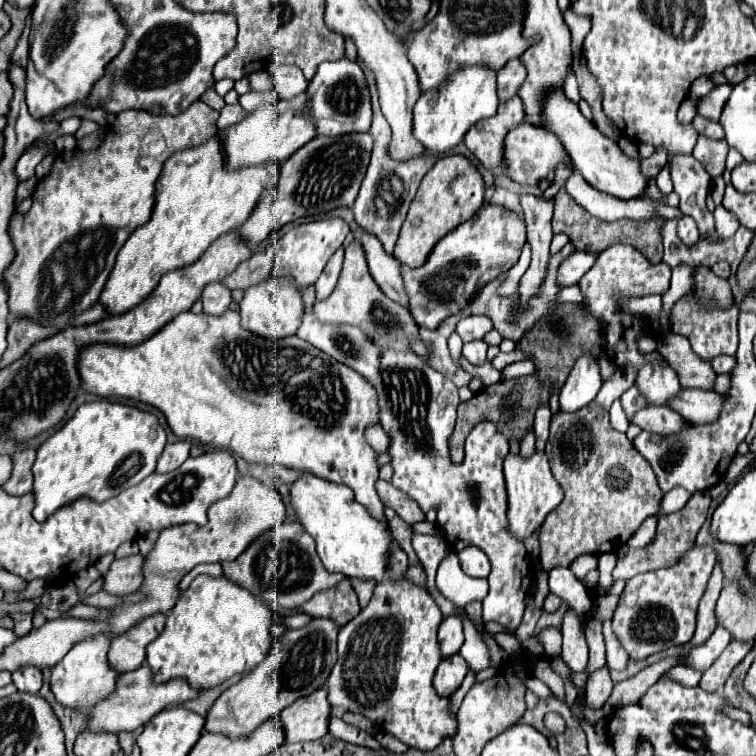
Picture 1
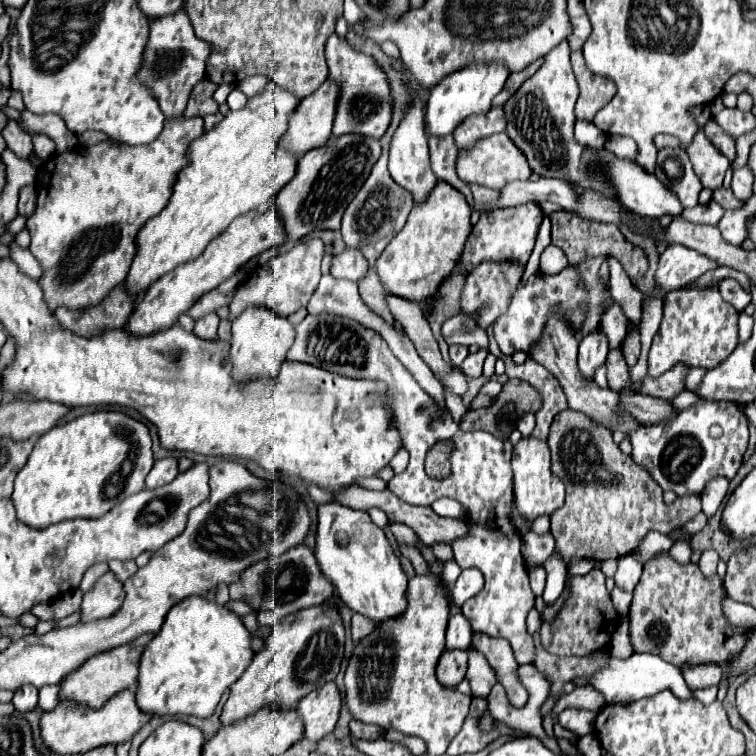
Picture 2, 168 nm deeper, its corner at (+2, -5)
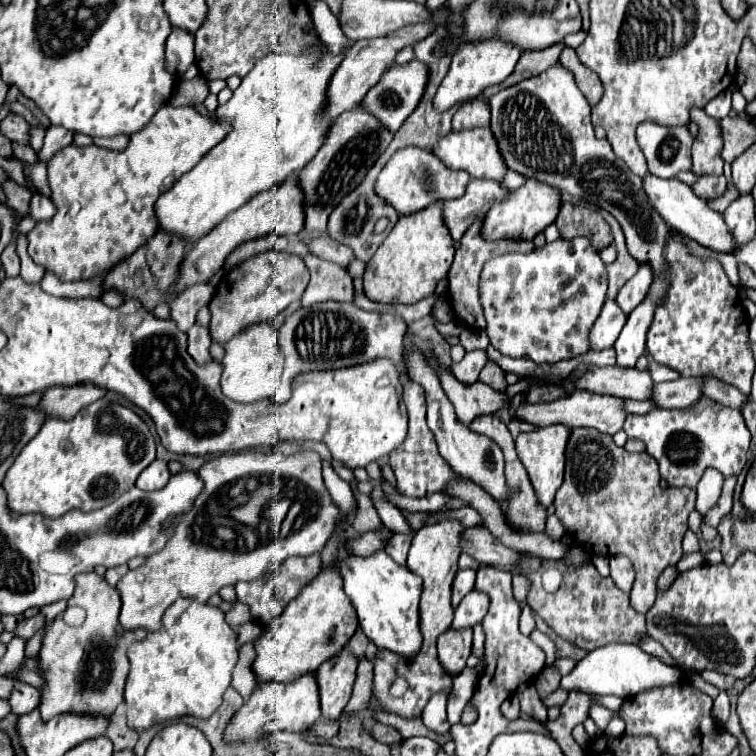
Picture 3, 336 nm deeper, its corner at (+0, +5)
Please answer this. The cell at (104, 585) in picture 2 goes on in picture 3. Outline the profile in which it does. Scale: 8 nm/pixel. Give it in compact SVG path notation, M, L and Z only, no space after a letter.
M96 572L78 574L76 590L68 600L68 606L84 608L86 622L80 628L76 628L68 626L62 620L62 616L56 616L52 624L48 624L40 648L40 660L44 668L42 678L46 680L40 698L42 718L50 720L56 714L64 712L88 712L110 716L116 710L116 706L124 700L124 686L130 674L130 662L126 660L130 638L126 638L126 632L116 632L122 630L118 624L120 592Z

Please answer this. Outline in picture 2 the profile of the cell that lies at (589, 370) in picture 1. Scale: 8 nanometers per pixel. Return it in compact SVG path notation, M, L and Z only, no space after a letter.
M594 330L594 332L586 334L580 342L580 352L578 352L580 372L584 376L592 376L594 370L604 364L608 352L610 352L608 338L600 330Z

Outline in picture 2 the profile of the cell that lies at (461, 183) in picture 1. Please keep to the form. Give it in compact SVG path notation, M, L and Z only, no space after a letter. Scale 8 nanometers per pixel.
M438 182L426 202L414 204L402 232L376 260L376 272L384 290L392 296L400 296L418 304L424 304L428 298L432 298L440 288L440 282L452 274L462 256L464 242L472 230L470 214L472 210L466 198L450 184Z

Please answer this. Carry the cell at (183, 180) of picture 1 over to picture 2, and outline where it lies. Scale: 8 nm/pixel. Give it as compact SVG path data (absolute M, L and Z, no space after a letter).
M268 82L264 90L248 98L244 108L228 112L210 132L190 144L190 164L180 172L170 202L144 224L136 238L138 252L126 278L132 294L144 294L154 280L198 258L210 240L222 234L234 218L266 206L292 180L298 158L286 152L280 142L298 104L300 98L290 90Z

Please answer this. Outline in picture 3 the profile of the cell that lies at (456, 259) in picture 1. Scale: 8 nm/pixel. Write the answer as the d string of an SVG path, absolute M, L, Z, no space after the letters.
M526 180L518 190L510 192L504 202L494 204L484 222L482 222L482 238L488 242L494 240L534 240L538 232L542 232L546 226L550 226L560 210L560 192L552 186L546 186L538 180Z

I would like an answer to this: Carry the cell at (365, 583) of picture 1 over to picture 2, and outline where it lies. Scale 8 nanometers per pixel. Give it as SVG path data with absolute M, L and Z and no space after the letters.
M360 614L352 616L352 640L358 644L364 636L368 636L372 632L372 622Z

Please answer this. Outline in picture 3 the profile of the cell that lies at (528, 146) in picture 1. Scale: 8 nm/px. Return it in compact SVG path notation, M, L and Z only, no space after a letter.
M472 128L472 130L460 130L450 132L446 138L442 138L432 152L452 170L466 170L472 178L488 178L488 180L502 180L508 172L508 166L504 162L504 156L498 148L498 140L494 138L490 128Z

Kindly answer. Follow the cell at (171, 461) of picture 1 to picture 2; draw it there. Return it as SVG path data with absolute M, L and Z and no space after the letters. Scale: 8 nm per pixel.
M164 458L154 462L154 468L146 476L144 488L158 488L164 484L170 484L178 476L178 460L176 458Z

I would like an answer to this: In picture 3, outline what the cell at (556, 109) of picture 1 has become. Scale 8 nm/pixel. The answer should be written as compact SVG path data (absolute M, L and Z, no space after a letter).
M646 174L646 176L642 178L642 186L644 186L644 192L648 194L650 204L654 206L654 210L664 218L664 222L666 222L670 228L680 230L680 232L686 234L688 238L692 238L692 240L696 240L698 244L708 246L708 248L712 248L712 250L716 250L716 252L732 252L732 250L734 250L736 244L734 244L734 238L732 238L732 234L728 232L726 224L724 224L722 214L718 214L718 212L714 212L712 208L708 208L708 206L706 206L706 200L698 198L698 196L694 194L694 190L692 190L688 184L684 184L684 182L676 180L676 178L666 180L666 178L658 178L658 176L654 176L654 174Z

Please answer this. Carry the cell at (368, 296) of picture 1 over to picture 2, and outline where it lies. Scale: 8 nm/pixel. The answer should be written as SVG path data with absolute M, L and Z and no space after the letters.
M346 248L344 252L336 254L330 264L330 274L336 278L346 278L352 282L358 282L368 270L368 262L364 260L362 252L354 248Z

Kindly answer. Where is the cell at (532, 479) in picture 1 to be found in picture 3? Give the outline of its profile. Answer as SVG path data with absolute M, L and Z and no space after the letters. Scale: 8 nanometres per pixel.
M552 424L552 426L536 428L532 432L522 432L516 438L518 458L522 460L528 476L530 476L530 482L534 486L534 492L538 496L538 502L544 508L548 508L552 504L554 494L560 488L562 478L564 478L564 450L566 450L566 438L568 438L568 434L570 434L568 426L564 426L564 424Z

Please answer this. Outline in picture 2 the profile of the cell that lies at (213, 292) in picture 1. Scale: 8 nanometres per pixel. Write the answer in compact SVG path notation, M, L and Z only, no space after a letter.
M208 314L204 316L200 322L196 322L194 326L194 336L200 336L202 340L214 340L216 338L216 330L218 330L218 316L216 314Z

